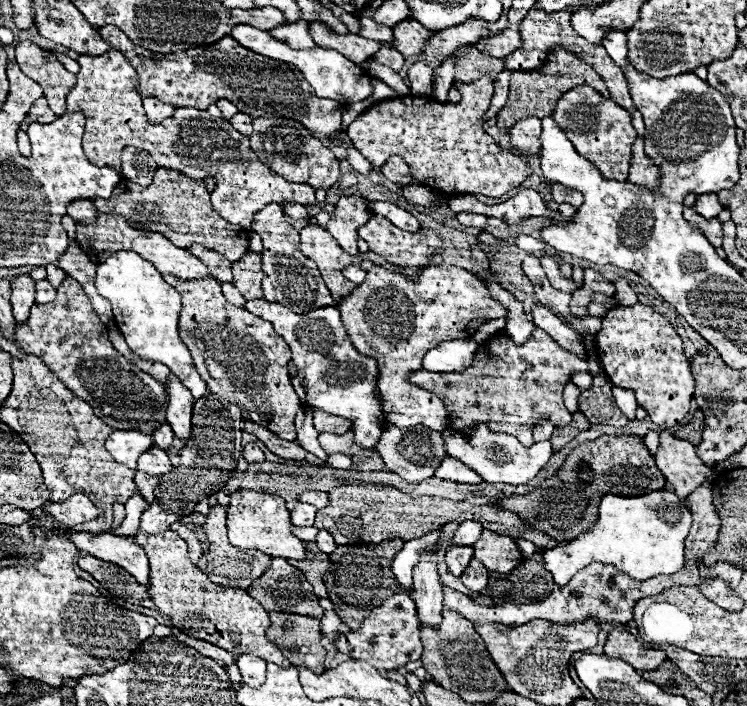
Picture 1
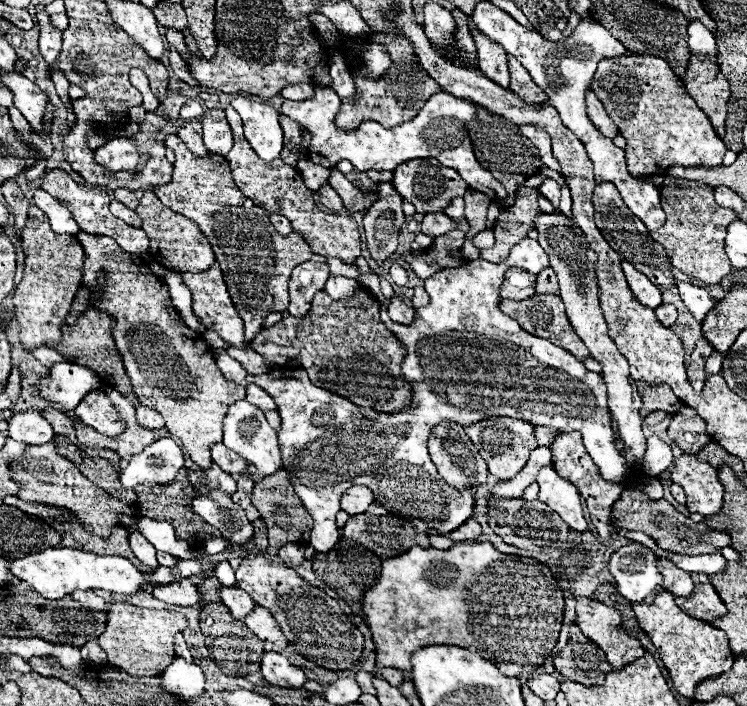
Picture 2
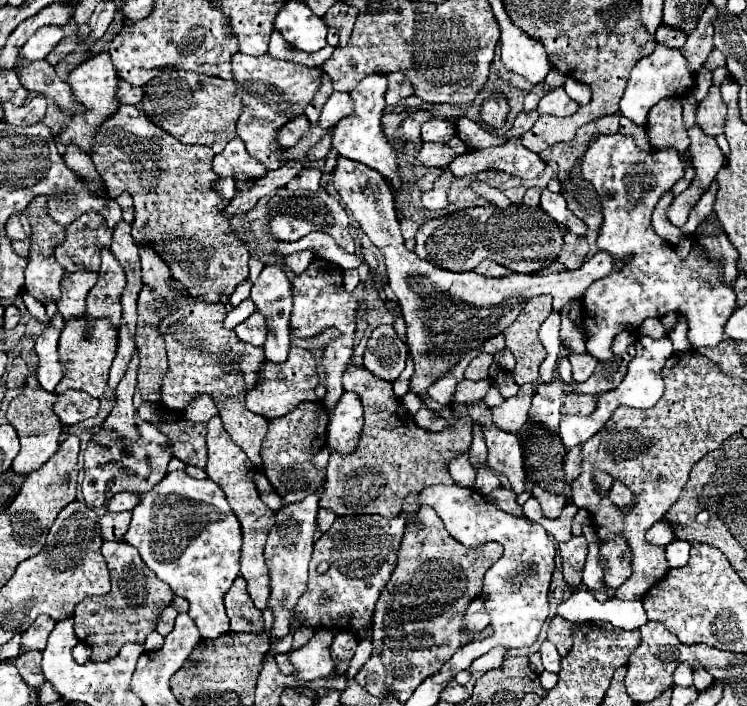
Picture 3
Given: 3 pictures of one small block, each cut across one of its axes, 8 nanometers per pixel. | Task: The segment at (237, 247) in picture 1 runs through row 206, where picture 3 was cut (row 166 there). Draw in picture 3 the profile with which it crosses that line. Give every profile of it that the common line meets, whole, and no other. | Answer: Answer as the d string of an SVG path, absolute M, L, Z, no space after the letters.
M122 104L116 116L110 116L102 124L100 132L96 132L96 144L92 150L94 166L106 184L108 196L116 198L122 192L128 192L134 198L134 242L138 246L148 244L150 248L156 248L156 254L168 264L172 276L188 288L192 298L204 302L220 302L224 294L232 294L234 288L248 278L248 240L236 234L230 216L224 214L230 200L220 200L212 188L220 178L212 172L212 156L212 148L178 142L172 134L148 122L142 108L128 104Z

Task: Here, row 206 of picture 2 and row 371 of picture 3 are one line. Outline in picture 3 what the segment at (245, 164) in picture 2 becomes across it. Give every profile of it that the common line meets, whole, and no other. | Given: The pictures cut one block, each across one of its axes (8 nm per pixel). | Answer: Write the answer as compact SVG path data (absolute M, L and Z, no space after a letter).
M292 346L290 356L284 364L274 364L264 360L258 386L250 390L246 396L246 408L258 416L264 416L266 420L274 420L292 412L304 400L310 400L310 402L318 400L318 396L314 394L318 384L320 384L320 378L318 378L318 366L316 366L314 354L304 348Z

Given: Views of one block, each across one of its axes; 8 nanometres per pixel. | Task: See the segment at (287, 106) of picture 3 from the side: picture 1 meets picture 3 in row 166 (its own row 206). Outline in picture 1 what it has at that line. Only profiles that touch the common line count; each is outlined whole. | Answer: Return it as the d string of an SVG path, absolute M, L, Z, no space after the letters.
M268 204L260 212L254 214L252 230L262 236L264 250L262 250L262 290L268 302L284 304L292 308L292 312L312 312L312 308L326 308L334 306L334 300L312 260L298 252L298 230L286 222L286 216L278 204Z

